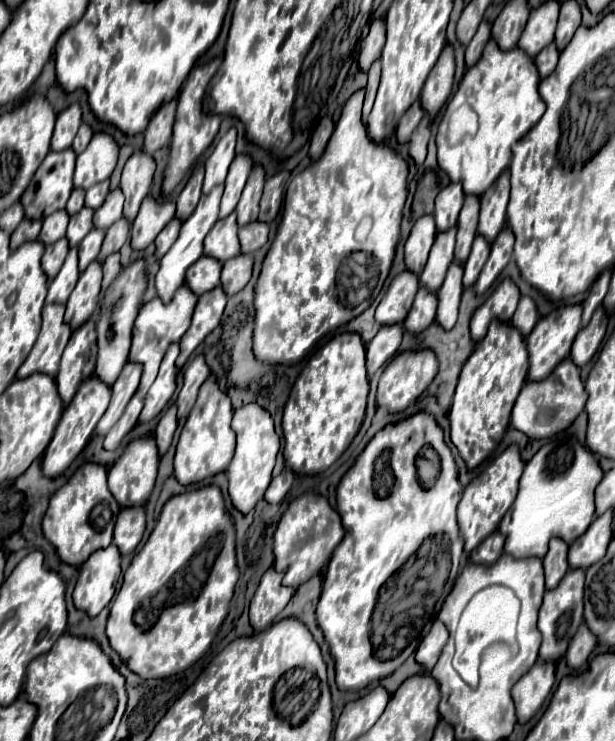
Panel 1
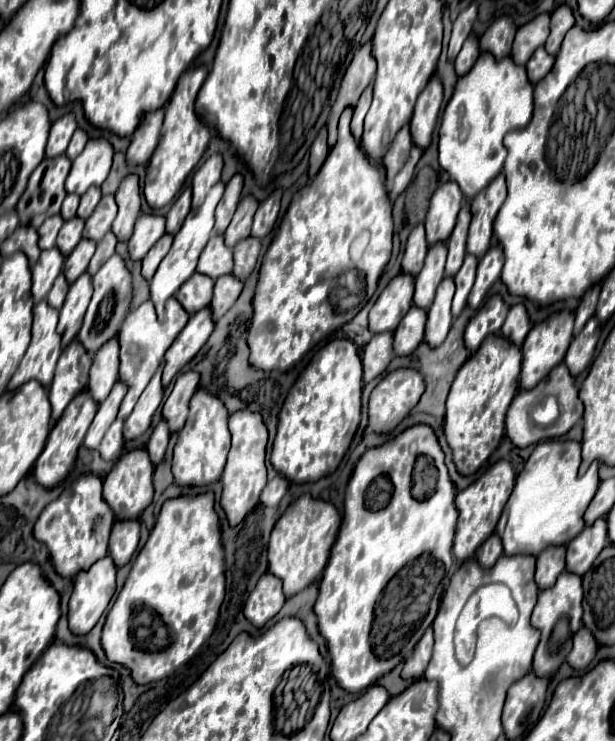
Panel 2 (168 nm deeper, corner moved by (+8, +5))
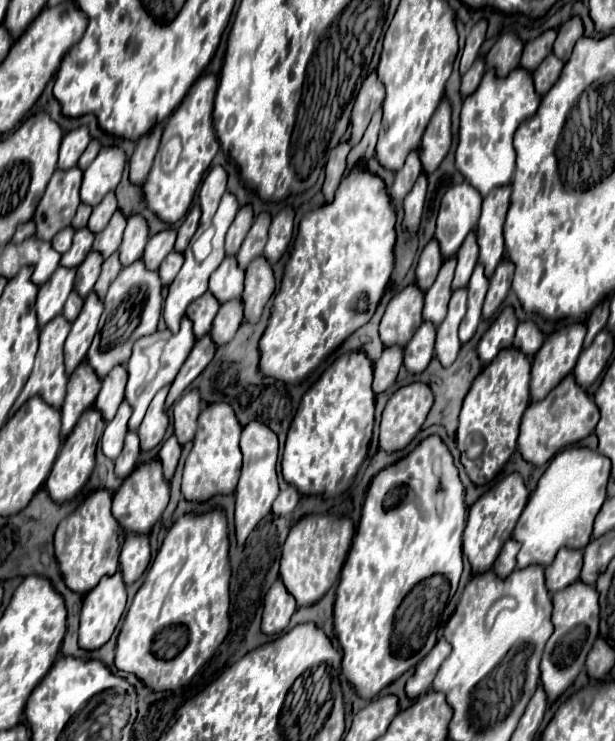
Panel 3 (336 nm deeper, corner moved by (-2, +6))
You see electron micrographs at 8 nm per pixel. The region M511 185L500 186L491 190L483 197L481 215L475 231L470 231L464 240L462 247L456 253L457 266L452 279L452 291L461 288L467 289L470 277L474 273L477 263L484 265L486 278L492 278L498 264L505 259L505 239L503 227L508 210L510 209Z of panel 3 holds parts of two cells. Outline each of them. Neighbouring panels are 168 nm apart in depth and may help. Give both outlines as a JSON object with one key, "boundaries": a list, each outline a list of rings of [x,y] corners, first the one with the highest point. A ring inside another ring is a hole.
{"boundaries":[[[[511,185],[500,186],[491,190],[483,197],[481,215],[475,229],[477,244],[479,247],[479,264],[484,265],[486,278],[492,278],[498,264],[505,259],[505,239],[503,227],[508,210],[510,209]]],[[[470,231],[464,240],[462,247],[456,253],[457,266],[452,279],[452,291],[461,288],[467,289],[474,268],[479,263],[479,247],[475,231]]]]}

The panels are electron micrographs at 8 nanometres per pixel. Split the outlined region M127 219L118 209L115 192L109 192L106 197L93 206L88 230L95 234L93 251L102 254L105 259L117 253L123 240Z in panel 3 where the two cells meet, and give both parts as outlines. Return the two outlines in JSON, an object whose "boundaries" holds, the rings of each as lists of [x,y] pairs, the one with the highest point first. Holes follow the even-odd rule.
{"boundaries":[[[[109,192],[106,197],[99,202],[97,206],[93,206],[89,222],[88,230],[98,235],[106,226],[108,226],[112,216],[118,211],[118,204],[115,192]]],[[[120,209],[113,214],[108,226],[95,235],[93,251],[102,254],[105,259],[111,254],[117,253],[123,240],[124,229],[126,229],[127,219]]]]}

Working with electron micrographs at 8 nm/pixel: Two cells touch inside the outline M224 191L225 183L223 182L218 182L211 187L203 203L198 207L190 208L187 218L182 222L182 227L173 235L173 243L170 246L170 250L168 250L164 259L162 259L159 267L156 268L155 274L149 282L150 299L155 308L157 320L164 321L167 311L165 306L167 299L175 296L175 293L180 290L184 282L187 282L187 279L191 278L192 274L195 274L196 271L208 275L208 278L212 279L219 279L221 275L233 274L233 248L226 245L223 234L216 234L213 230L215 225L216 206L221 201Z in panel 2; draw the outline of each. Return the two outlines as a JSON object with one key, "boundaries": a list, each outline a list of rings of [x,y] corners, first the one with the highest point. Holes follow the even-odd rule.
{"boundaries":[[[[218,182],[211,187],[203,203],[198,207],[190,208],[187,218],[182,222],[182,227],[173,235],[173,243],[170,246],[170,250],[162,259],[159,267],[156,268],[155,274],[149,282],[150,299],[155,308],[157,320],[164,321],[167,311],[165,306],[167,299],[175,296],[175,293],[180,290],[184,282],[187,282],[187,279],[191,278],[192,274],[195,274],[199,256],[214,232],[215,210],[221,201],[224,191],[225,183],[223,182]]],[[[211,234],[199,256],[196,271],[212,279],[233,274],[233,248],[226,245],[223,234]]]]}

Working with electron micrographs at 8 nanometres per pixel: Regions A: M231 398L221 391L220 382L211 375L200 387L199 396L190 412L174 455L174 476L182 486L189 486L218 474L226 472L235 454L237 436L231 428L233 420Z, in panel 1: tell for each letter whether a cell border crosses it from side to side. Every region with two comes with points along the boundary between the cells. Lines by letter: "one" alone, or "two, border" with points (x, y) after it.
A: one

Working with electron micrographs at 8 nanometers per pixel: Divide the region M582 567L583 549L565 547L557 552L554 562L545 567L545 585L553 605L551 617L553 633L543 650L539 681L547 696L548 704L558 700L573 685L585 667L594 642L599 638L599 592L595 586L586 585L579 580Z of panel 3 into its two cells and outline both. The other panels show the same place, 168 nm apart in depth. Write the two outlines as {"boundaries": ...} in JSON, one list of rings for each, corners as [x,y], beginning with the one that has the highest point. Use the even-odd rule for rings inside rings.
{"boundaries":[[[[561,548],[554,562],[545,567],[545,585],[549,595],[574,584],[583,567],[583,549]]],[[[578,579],[564,590],[559,590],[551,595],[553,633],[543,650],[540,664],[541,677],[539,678],[548,704],[558,700],[573,685],[576,677],[585,667],[588,653],[590,653],[594,642],[599,638],[598,593],[595,586],[586,585]]]]}

